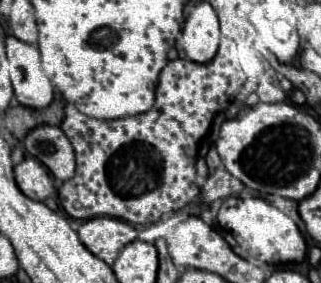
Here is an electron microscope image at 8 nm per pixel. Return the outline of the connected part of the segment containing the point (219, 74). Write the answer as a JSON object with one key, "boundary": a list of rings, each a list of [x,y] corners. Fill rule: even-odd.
{"boundary":[[[222,38],[216,58],[208,64],[196,64],[186,58],[168,62],[158,78],[156,102],[144,114],[118,120],[96,120],[68,104],[60,128],[62,132],[66,132],[66,138],[76,152],[76,174],[60,186],[60,206],[74,220],[90,220],[94,216],[118,216],[120,220],[126,220],[130,224],[146,226],[158,222],[162,214],[176,212],[192,202],[200,194],[194,168],[200,142],[208,136],[212,118],[228,108],[244,82],[246,74],[238,62],[236,44],[230,38]]]}

